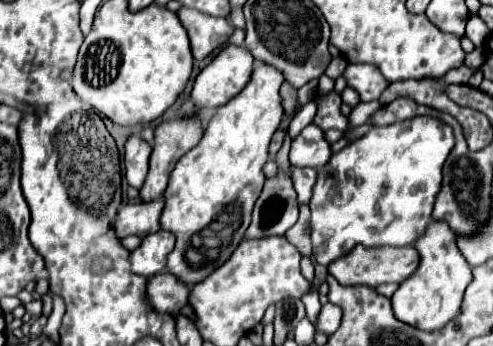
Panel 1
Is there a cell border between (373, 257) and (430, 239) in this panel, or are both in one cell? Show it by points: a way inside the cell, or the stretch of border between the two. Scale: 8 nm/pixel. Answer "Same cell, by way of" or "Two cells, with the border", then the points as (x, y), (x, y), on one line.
Two cells, with the border (399, 284), (409, 278), (411, 274), (414, 274), (419, 265), (419, 253), (412, 245)

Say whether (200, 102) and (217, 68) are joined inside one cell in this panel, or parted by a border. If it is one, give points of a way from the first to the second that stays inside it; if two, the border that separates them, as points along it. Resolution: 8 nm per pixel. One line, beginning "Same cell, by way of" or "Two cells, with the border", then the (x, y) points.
Same cell, by way of (203, 84)

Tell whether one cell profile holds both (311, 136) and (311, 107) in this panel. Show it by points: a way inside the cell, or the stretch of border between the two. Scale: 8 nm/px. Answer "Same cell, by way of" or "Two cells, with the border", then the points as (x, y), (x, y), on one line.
Two cells, with the border (293, 139), (295, 138), (295, 136), (301, 134), (301, 132), (307, 126), (309, 126), (309, 124), (312, 123)

